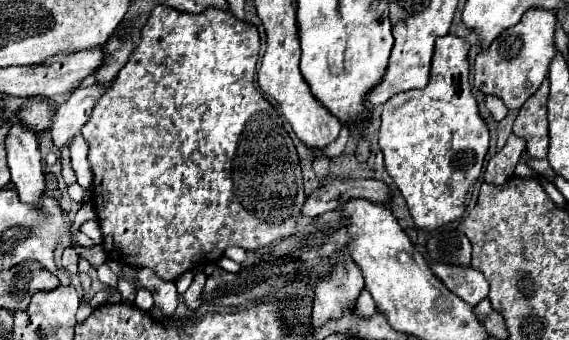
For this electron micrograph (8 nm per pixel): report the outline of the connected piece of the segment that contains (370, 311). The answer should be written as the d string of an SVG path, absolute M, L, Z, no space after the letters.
M365 288L361 291L359 297L357 298L356 311L364 318L369 318L377 312L376 303Z

